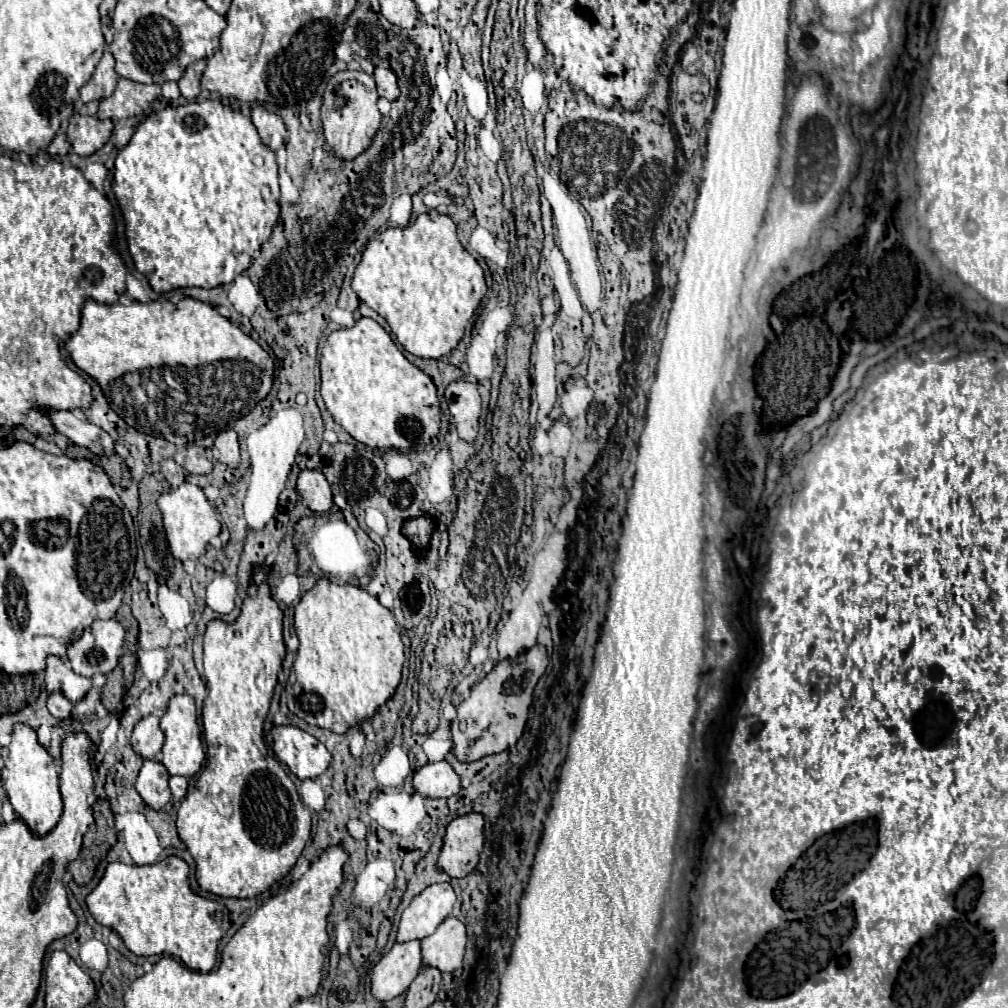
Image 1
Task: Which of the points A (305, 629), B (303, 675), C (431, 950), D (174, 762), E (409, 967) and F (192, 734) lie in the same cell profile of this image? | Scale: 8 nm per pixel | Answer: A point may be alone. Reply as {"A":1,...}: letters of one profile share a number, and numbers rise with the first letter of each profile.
{"A":1,"B":1,"C":2,"D":3,"E":4,"F":3}

